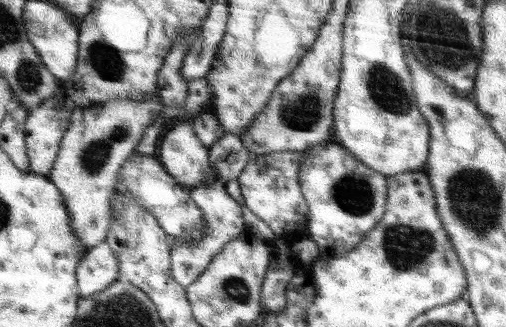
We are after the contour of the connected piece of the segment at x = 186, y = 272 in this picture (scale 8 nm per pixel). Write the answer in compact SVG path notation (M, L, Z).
M220 183L214 189L198 190L193 194L193 200L199 206L199 210L203 212L206 232L198 240L173 241L170 250L171 274L175 282L178 282L184 289L197 280L197 277L210 265L213 257L223 250L225 244L235 241L237 237L244 235L247 231L241 206Z

